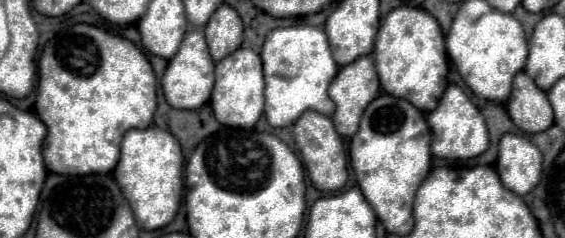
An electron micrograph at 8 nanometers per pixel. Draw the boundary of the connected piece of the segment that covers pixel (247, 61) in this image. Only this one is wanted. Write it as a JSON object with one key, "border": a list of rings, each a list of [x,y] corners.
{"border":[[[239,47],[229,57],[221,59],[215,65],[215,87],[211,95],[211,107],[215,113],[215,119],[227,127],[241,127],[241,129],[253,129],[253,125],[259,121],[263,113],[263,65],[261,57],[249,49]]]}

